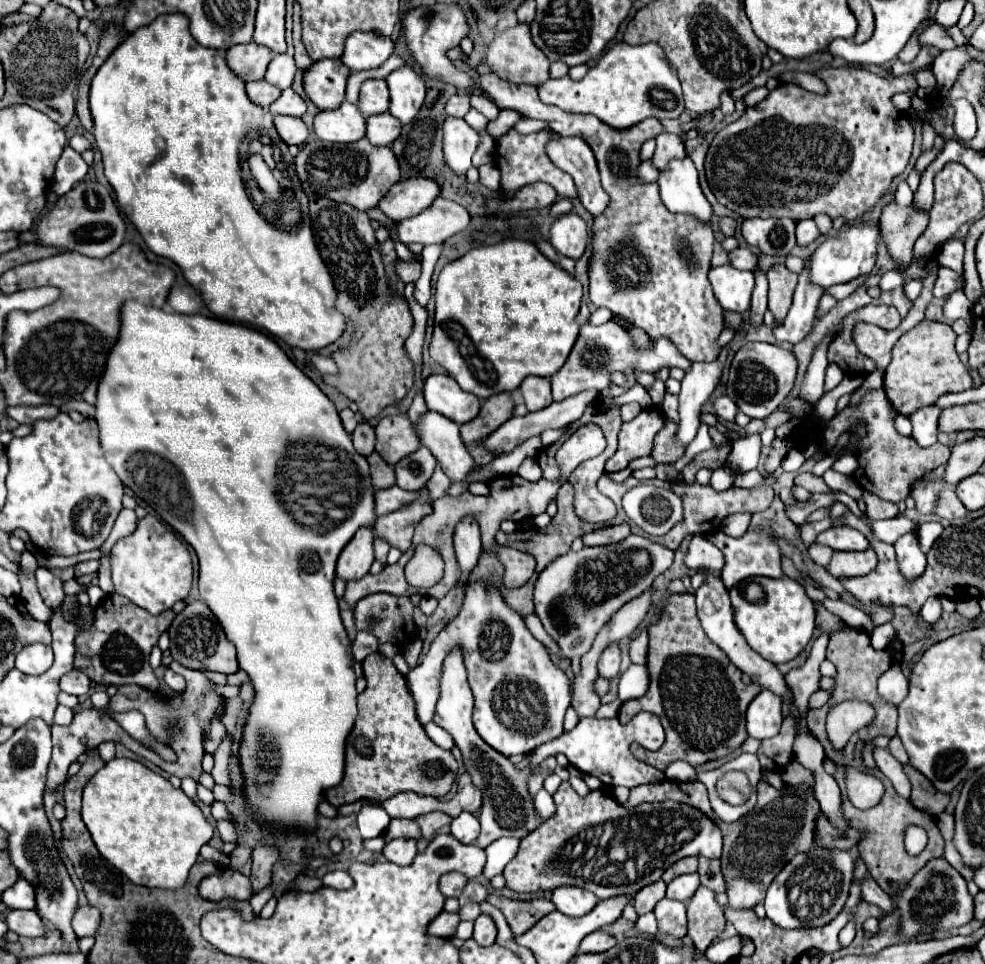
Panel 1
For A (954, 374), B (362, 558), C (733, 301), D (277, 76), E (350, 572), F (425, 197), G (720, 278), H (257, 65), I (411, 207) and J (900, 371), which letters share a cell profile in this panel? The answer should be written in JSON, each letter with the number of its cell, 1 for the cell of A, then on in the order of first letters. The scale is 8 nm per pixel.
{"A":1,"B":2,"C":3,"D":4,"E":2,"F":5,"G":3,"H":6,"I":5,"J":1}

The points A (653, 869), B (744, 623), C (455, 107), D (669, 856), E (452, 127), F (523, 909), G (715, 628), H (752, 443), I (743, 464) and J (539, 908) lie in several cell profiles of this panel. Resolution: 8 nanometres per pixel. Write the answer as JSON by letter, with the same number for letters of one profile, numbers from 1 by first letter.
{"A":1,"B":2,"C":3,"D":1,"E":4,"F":5,"G":6,"H":7,"I":7,"J":5}

